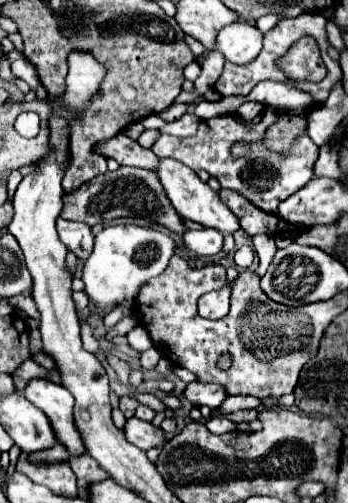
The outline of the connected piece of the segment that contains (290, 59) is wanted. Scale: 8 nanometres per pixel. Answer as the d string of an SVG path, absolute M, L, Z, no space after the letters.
M311 37L295 41L289 51L277 59L277 67L291 81L323 81L327 73L319 55L317 41Z

